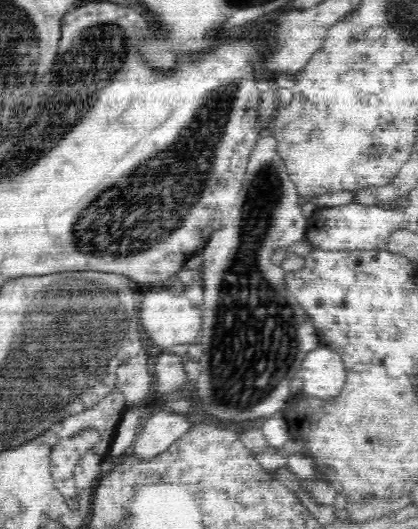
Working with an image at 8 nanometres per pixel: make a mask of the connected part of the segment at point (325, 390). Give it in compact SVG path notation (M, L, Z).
M318 346L306 354L298 376L304 382L303 393L326 400L344 389L346 368L333 349Z

